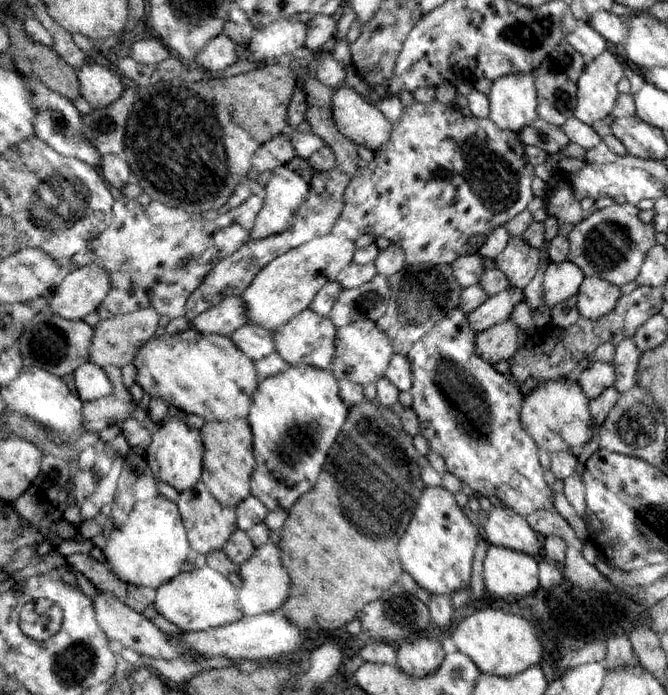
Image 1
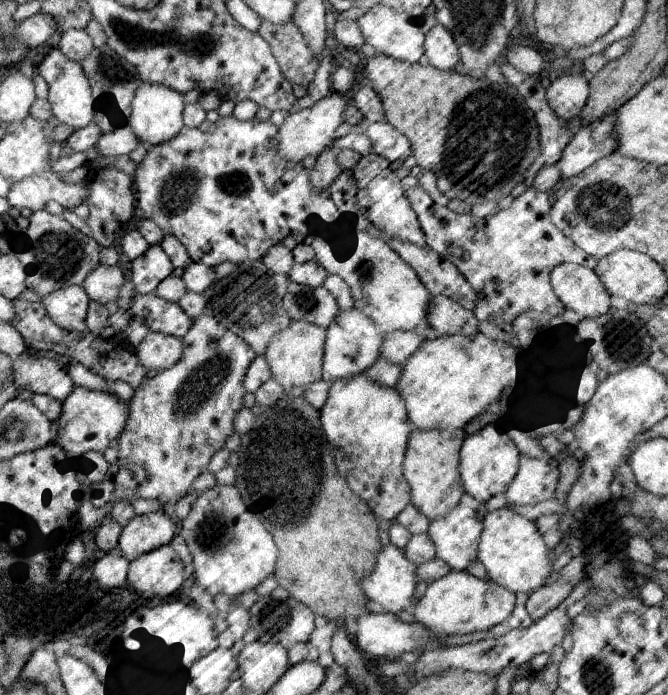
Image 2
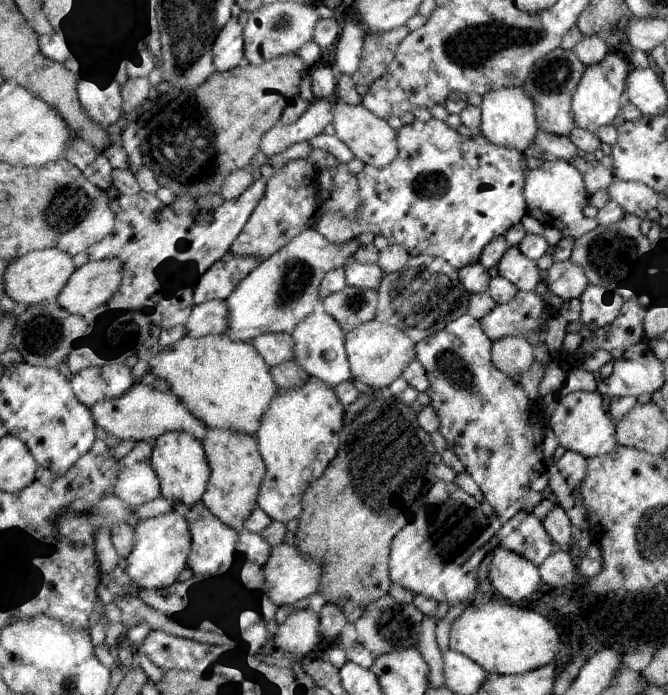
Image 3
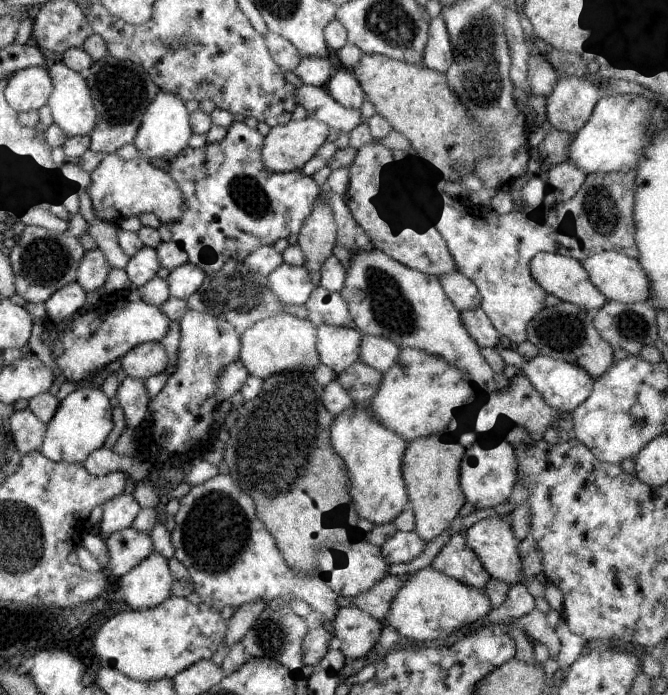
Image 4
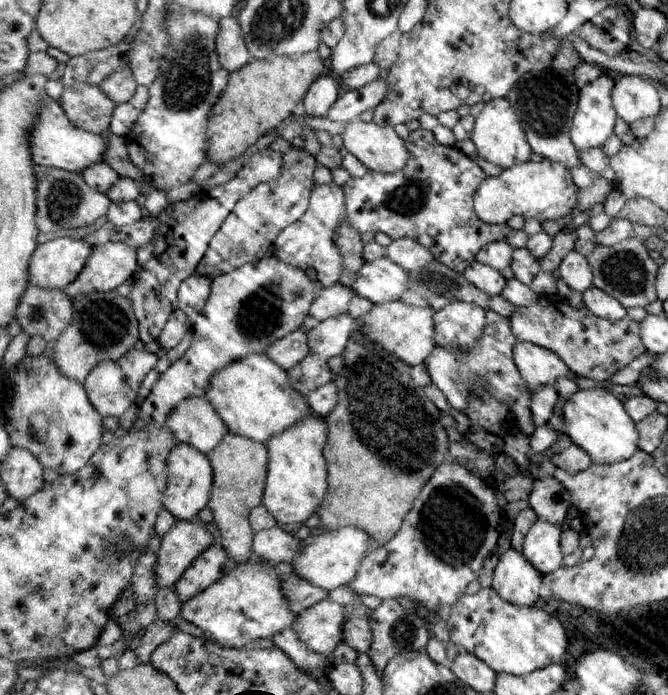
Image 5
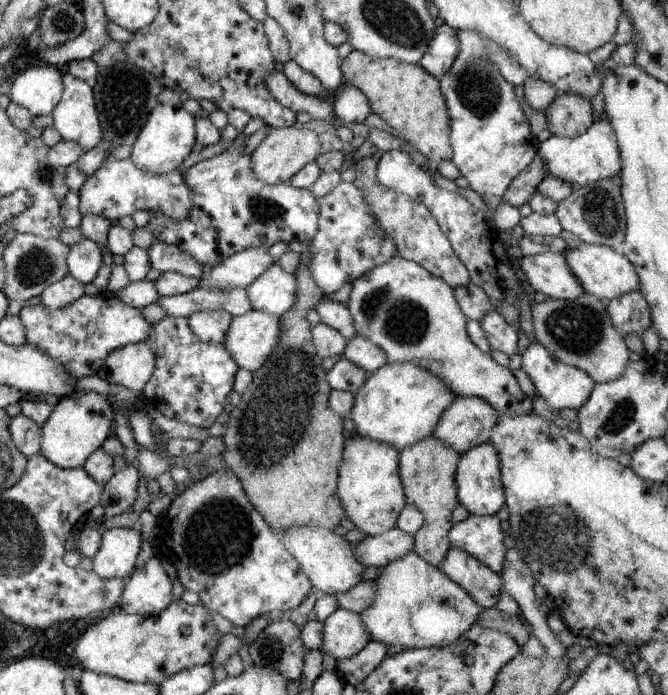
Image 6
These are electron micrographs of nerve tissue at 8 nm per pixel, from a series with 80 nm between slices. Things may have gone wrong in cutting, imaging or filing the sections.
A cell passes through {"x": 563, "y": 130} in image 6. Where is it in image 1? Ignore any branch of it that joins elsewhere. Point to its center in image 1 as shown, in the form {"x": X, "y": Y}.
{"x": 97, "y": 85}

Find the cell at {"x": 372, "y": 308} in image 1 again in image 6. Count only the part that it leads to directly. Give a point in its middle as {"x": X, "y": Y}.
{"x": 330, "y": 312}

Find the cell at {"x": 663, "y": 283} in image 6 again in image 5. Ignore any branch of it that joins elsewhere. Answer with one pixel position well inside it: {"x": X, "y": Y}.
{"x": 0, "y": 230}

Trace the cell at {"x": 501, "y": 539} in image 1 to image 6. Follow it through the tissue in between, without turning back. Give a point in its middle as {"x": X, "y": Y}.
{"x": 117, "y": 559}

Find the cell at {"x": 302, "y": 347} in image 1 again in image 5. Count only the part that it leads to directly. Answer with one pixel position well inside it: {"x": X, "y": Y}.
{"x": 328, "y": 339}

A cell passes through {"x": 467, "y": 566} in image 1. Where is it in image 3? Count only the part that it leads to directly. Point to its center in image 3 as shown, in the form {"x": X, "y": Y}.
{"x": 437, "y": 555}

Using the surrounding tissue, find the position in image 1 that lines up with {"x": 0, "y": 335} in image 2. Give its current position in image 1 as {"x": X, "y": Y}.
{"x": 660, "y": 327}

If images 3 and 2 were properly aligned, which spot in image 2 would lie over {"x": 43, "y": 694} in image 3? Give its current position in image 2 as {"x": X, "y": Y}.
{"x": 624, "y": 694}

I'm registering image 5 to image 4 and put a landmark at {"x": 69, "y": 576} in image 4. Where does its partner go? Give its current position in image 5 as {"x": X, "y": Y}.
{"x": 588, "y": 572}

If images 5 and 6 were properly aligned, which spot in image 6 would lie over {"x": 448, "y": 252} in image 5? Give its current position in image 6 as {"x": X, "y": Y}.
{"x": 217, "y": 258}

